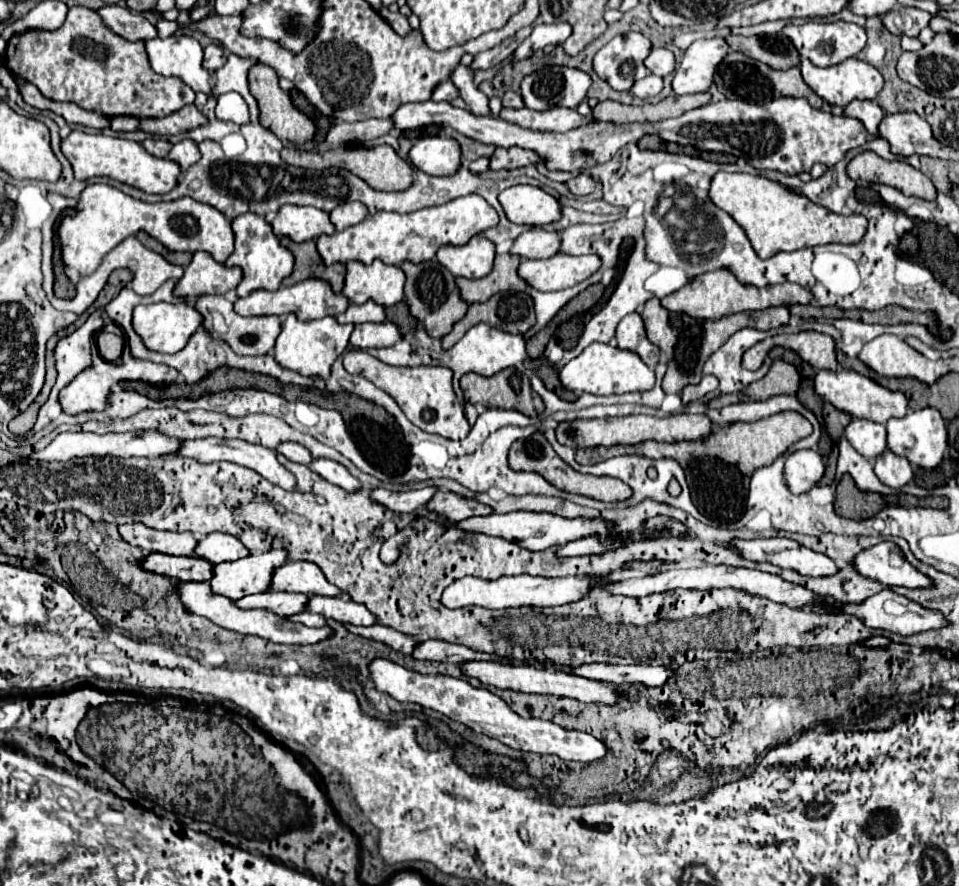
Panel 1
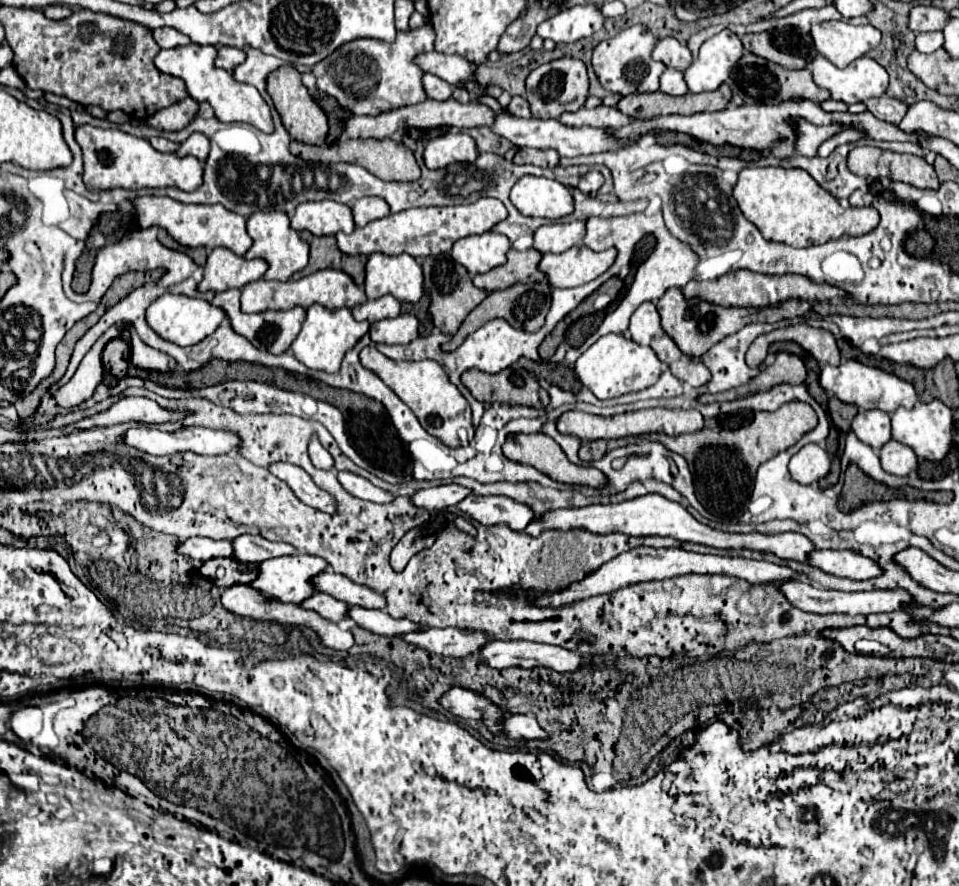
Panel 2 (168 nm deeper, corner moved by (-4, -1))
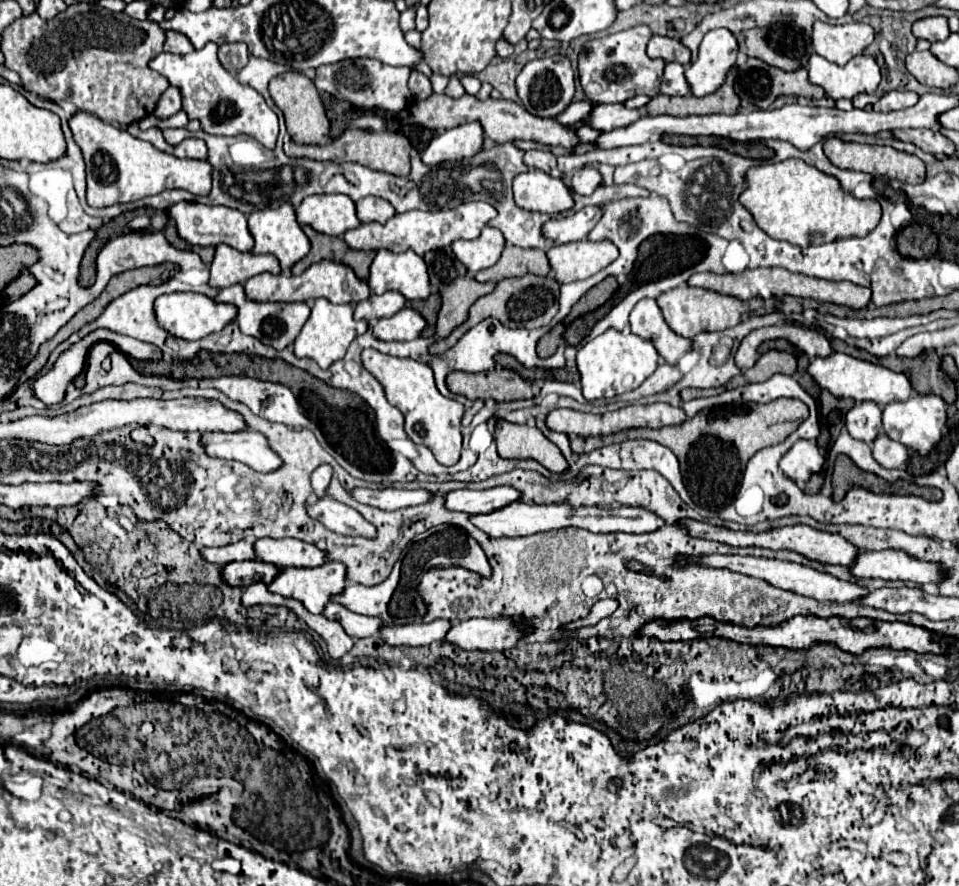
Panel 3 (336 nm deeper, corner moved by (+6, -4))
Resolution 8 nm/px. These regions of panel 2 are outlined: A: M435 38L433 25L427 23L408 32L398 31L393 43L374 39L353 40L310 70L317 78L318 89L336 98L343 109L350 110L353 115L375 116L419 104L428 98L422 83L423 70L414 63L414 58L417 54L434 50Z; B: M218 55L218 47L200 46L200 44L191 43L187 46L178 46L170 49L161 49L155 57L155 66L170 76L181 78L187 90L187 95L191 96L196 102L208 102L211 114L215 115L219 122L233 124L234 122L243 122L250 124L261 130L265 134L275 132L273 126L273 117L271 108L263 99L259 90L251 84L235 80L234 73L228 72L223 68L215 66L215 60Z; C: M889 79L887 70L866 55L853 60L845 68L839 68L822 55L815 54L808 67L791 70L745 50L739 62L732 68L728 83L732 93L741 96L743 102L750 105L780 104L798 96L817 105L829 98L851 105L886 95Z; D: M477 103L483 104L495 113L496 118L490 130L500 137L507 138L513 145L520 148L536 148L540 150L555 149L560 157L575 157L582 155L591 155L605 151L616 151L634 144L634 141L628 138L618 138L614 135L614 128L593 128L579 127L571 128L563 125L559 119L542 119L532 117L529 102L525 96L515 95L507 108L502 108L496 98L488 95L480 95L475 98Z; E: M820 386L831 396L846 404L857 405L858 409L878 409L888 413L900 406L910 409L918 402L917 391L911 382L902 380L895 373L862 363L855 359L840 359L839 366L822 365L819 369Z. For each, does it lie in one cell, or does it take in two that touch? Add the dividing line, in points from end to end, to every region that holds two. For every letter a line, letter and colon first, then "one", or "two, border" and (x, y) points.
A: one
B: one
C: two, border (807, 68), (810, 70), (812, 79), (819, 86), (824, 87), (830, 94), (830, 97)
D: two, border (504, 108), (508, 113), (516, 117), (532, 117)
E: one

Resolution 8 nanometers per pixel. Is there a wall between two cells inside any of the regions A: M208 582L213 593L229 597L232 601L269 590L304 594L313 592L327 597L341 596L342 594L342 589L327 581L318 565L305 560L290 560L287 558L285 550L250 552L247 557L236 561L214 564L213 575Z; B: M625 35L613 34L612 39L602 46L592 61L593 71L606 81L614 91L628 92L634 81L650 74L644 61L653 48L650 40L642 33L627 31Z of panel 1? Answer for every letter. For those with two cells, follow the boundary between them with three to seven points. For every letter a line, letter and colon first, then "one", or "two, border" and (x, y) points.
A: two, border (288, 559), (273, 571), (270, 576), (270, 589)
B: one

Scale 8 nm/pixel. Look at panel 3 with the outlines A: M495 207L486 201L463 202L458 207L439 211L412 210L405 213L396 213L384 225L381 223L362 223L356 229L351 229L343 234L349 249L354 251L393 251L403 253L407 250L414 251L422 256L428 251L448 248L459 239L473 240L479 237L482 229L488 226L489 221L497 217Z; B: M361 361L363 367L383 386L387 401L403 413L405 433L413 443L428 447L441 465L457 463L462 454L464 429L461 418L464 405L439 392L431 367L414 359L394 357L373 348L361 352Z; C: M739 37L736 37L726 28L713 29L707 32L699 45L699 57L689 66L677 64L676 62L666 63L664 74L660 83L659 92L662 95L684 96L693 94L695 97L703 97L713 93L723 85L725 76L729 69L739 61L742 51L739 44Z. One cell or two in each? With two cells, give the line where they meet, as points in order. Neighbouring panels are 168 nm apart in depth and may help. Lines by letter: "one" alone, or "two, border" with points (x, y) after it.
A: one
B: one
C: two, border (686, 66), (683, 73), (690, 93)

